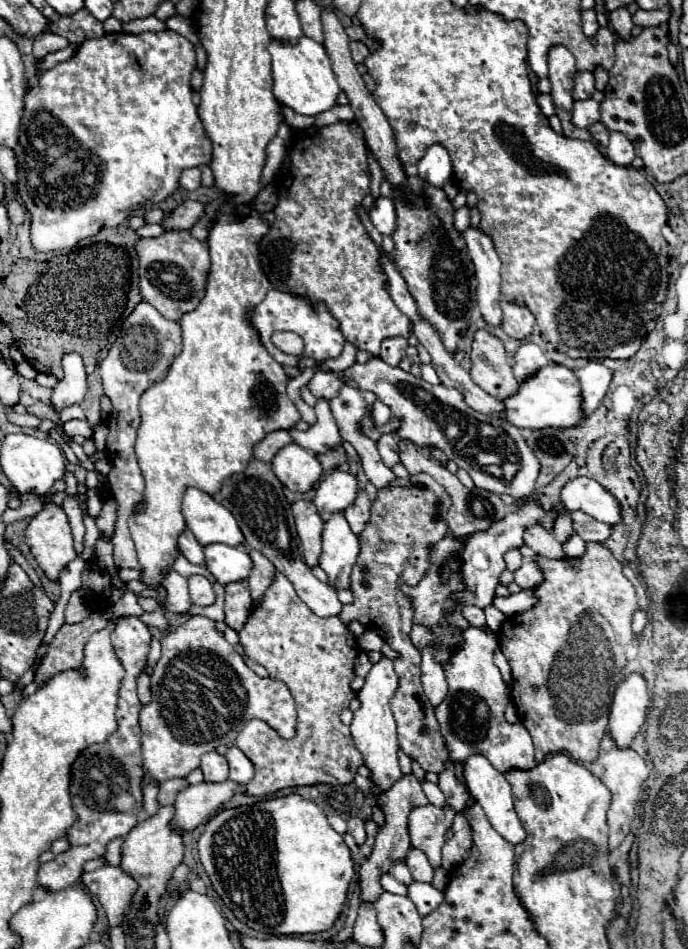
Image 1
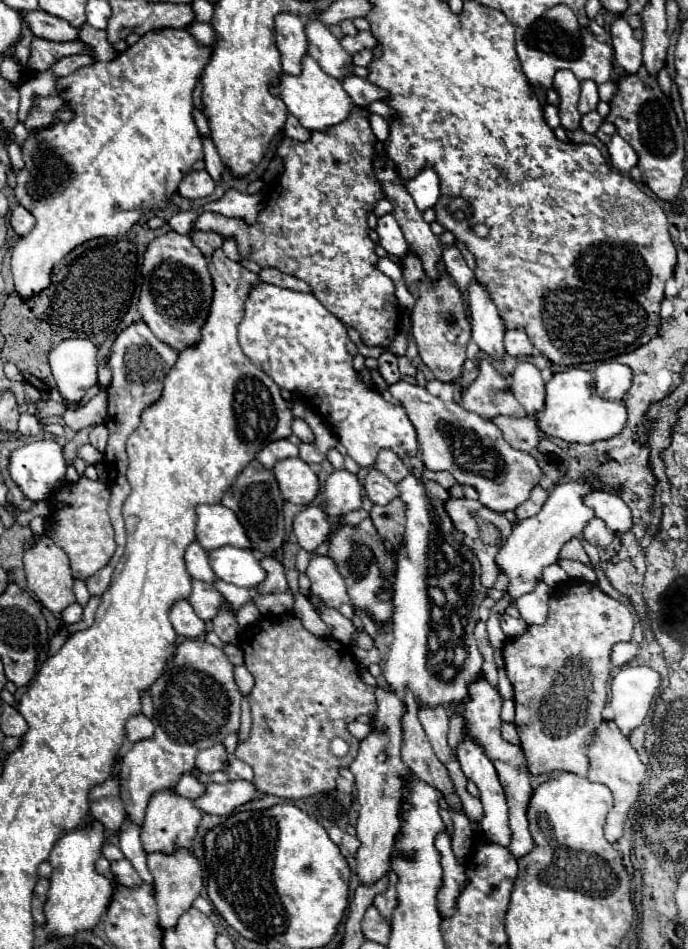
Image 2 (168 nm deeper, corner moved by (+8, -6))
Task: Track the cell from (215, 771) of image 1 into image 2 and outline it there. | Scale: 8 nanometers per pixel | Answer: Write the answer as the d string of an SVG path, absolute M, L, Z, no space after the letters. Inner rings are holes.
M215 743L209 749L203 749L197 753L197 769L201 769L203 773L213 773L213 771L221 771L223 763L227 761L229 753L225 751L223 743Z

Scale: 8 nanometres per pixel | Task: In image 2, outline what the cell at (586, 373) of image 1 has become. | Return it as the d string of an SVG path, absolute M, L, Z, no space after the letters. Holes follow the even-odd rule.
M615 359L598 363L595 373L597 393L605 399L623 399L633 381L631 367L617 363Z

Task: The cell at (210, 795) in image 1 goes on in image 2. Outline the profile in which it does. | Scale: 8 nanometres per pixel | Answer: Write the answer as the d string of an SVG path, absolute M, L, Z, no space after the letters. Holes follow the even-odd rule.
M229 781L225 785L209 783L207 793L195 799L195 805L213 815L231 815L237 807L253 801L257 797L257 789L251 781Z

